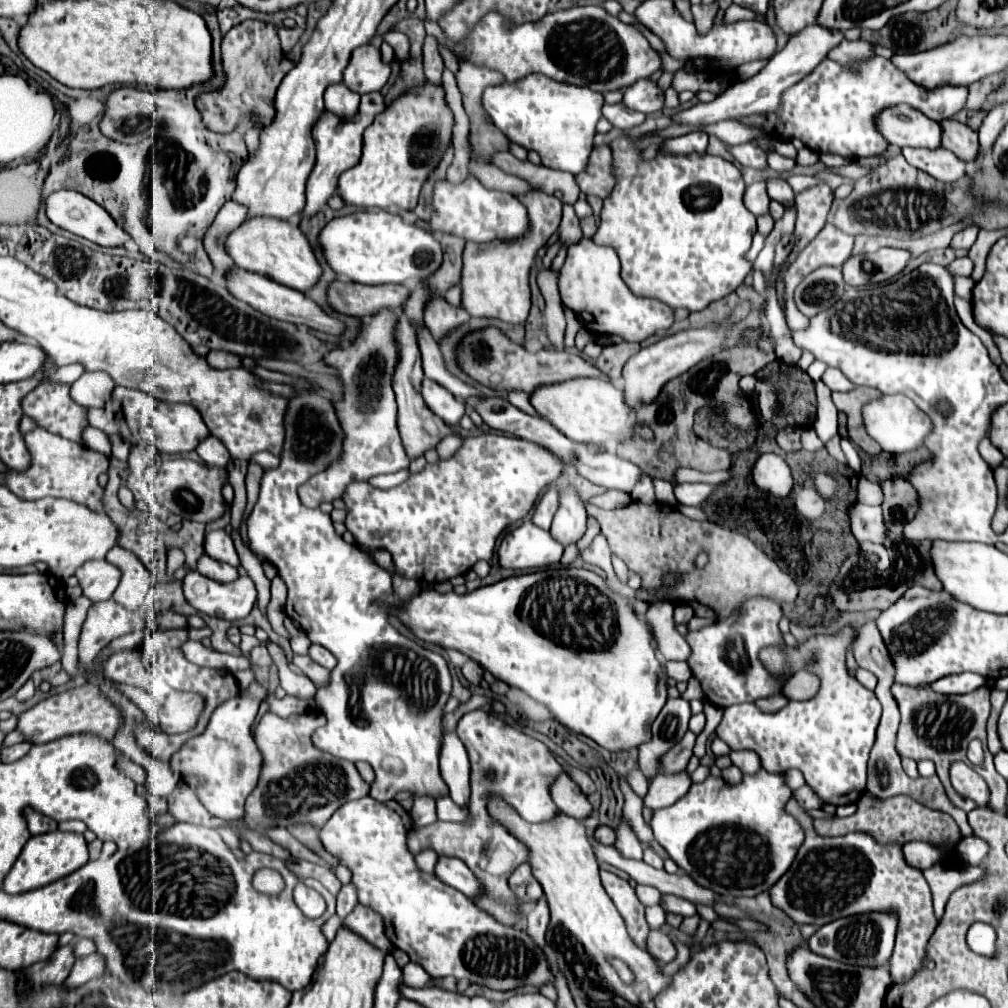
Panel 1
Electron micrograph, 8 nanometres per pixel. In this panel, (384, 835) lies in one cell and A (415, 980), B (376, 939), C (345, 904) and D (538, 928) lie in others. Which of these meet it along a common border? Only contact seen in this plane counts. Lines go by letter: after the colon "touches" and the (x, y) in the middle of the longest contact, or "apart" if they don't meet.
A: touches (423, 968)
B: touches (382, 922)
C: touches (356, 890)
D: touches (534, 939)

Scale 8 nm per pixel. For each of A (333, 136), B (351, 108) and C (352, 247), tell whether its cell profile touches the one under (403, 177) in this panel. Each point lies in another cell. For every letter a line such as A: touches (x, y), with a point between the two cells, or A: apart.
A: touches (361, 150)
B: apart
C: touches (376, 209)

